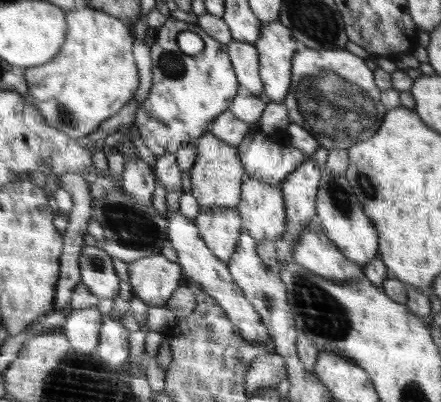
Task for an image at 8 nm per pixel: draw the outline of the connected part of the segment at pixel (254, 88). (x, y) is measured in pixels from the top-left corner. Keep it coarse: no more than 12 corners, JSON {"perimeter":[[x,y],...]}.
{"perimeter":[[232,40],[232,64],[239,84],[258,97],[266,86],[259,76],[254,43]]}

